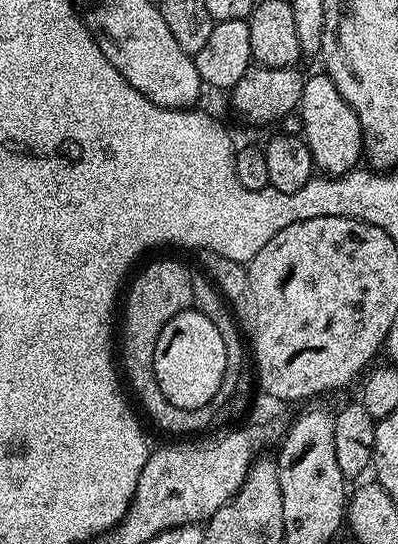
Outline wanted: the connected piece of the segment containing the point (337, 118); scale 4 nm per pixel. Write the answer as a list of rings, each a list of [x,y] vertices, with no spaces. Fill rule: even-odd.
[[[326,73],[308,74],[304,78],[301,101],[297,108],[298,115],[303,122],[301,138],[309,145],[315,166],[324,176],[345,175],[360,166],[365,155],[361,121],[357,121],[357,113],[353,113],[345,97],[337,93],[337,85],[333,85]]]

